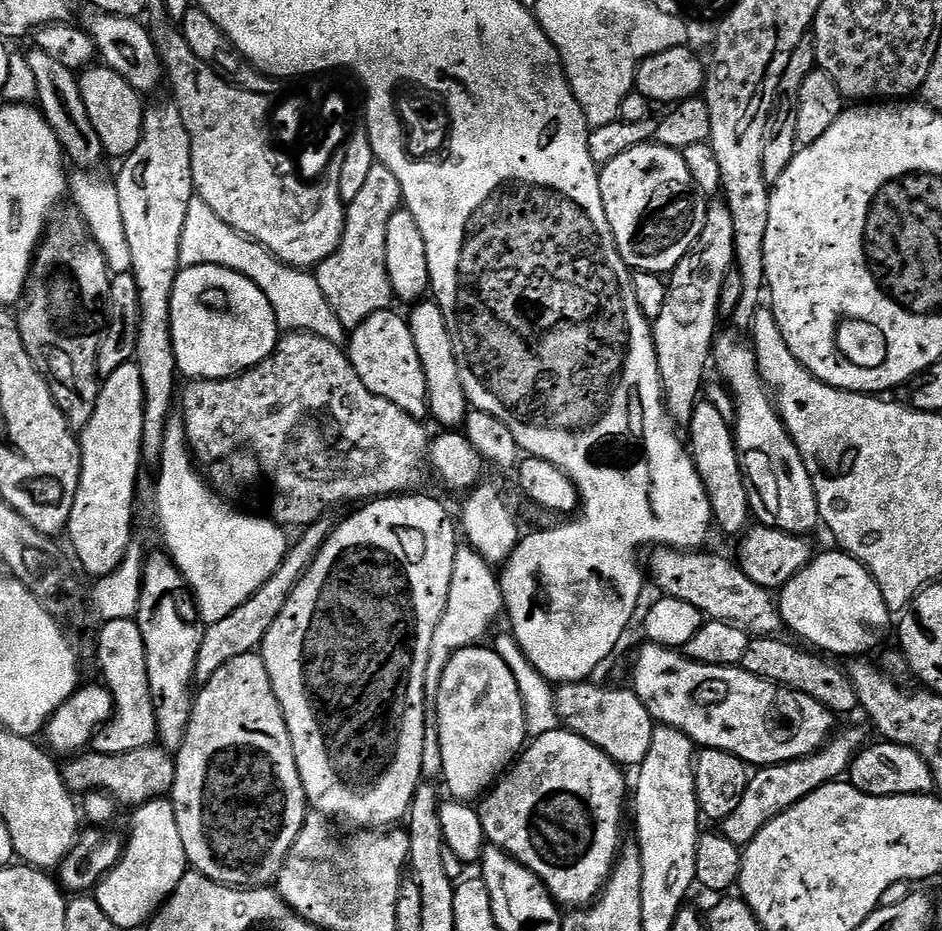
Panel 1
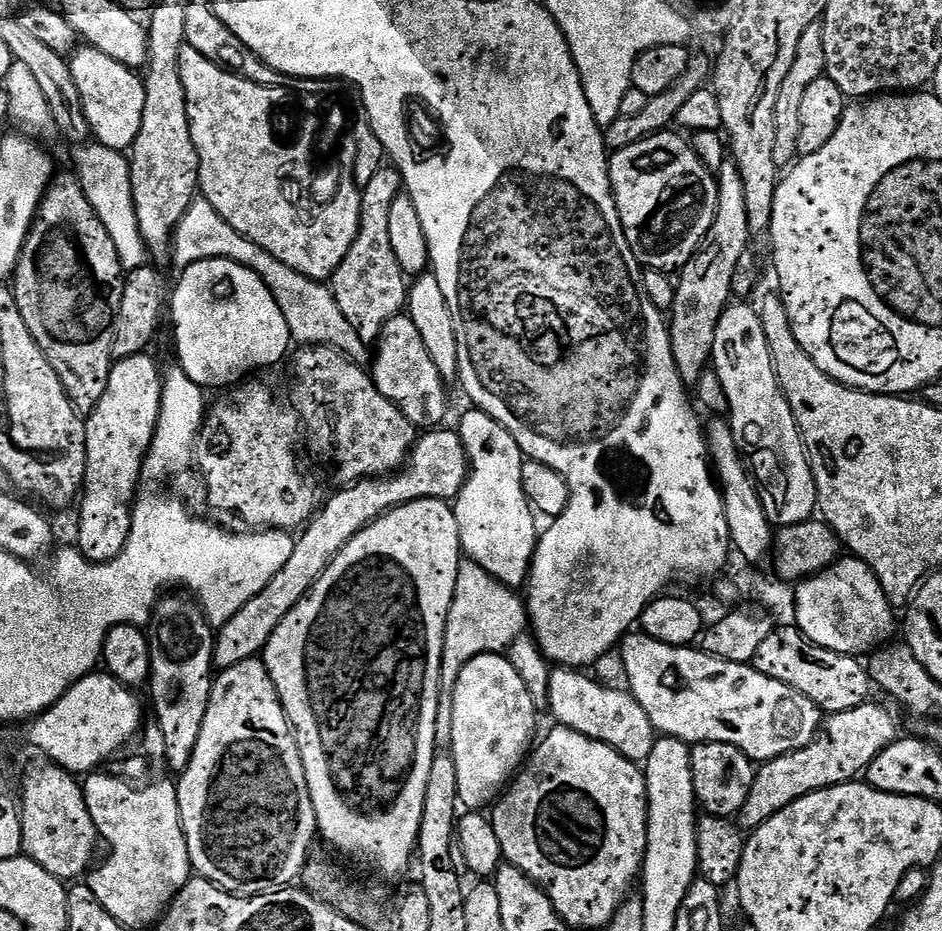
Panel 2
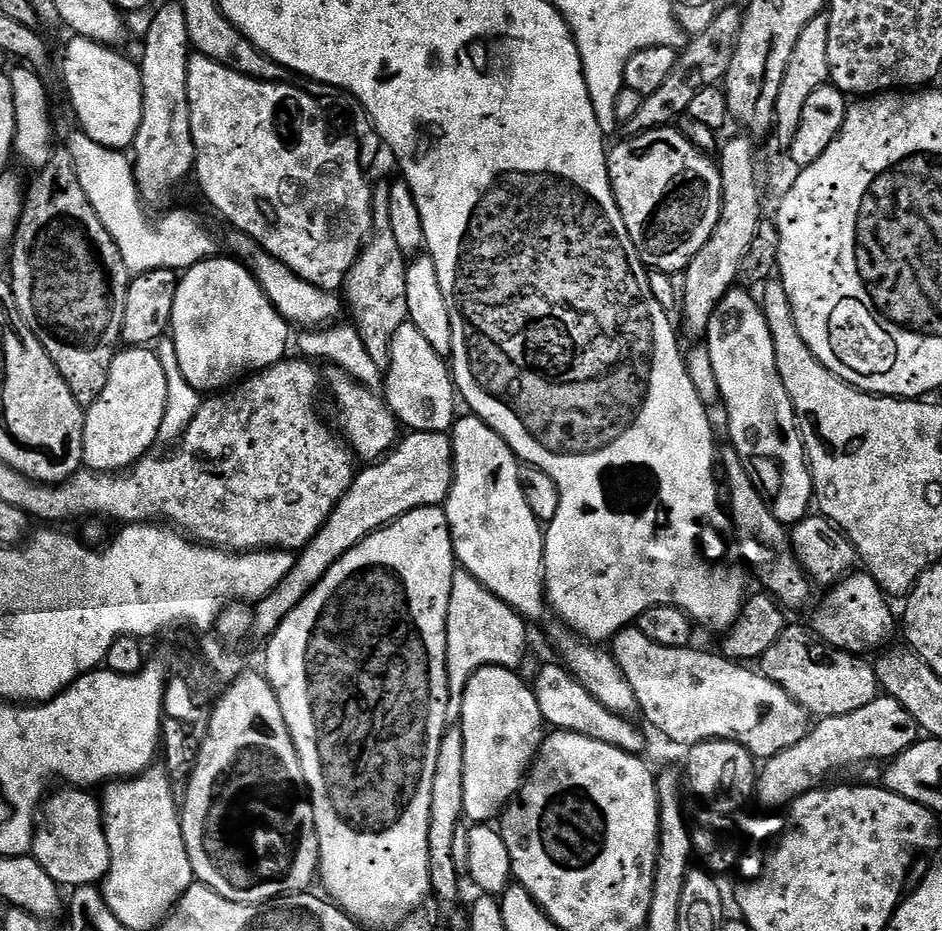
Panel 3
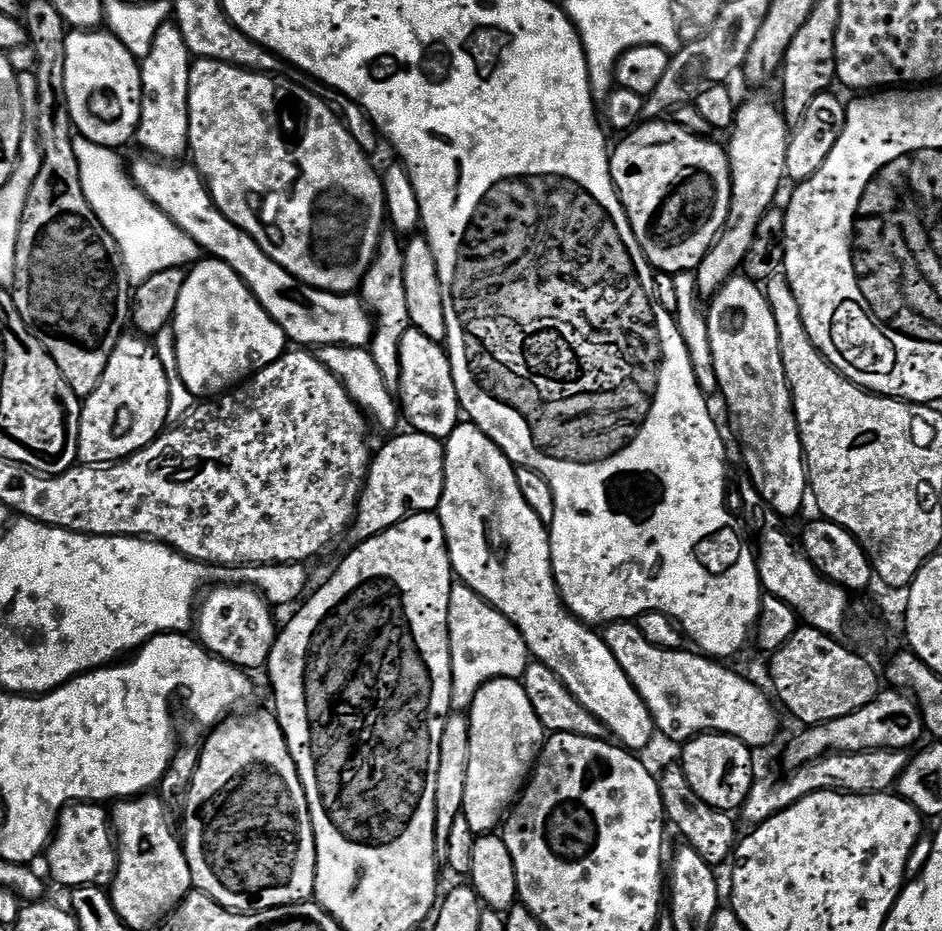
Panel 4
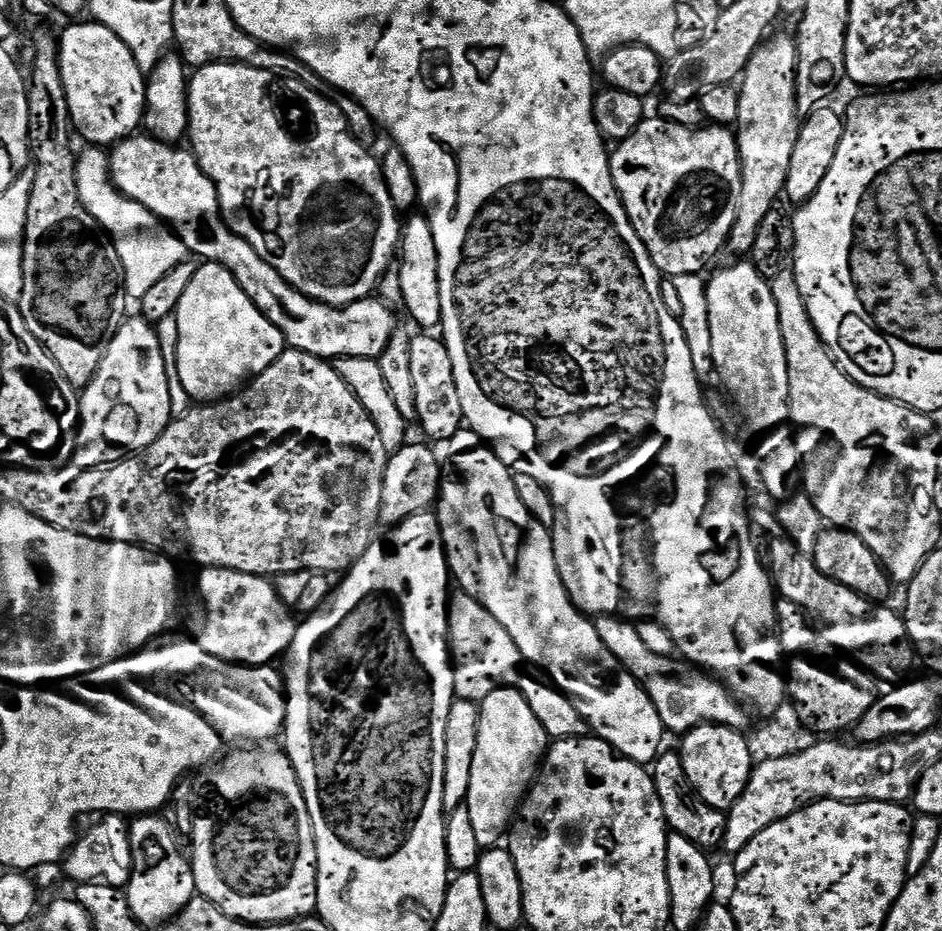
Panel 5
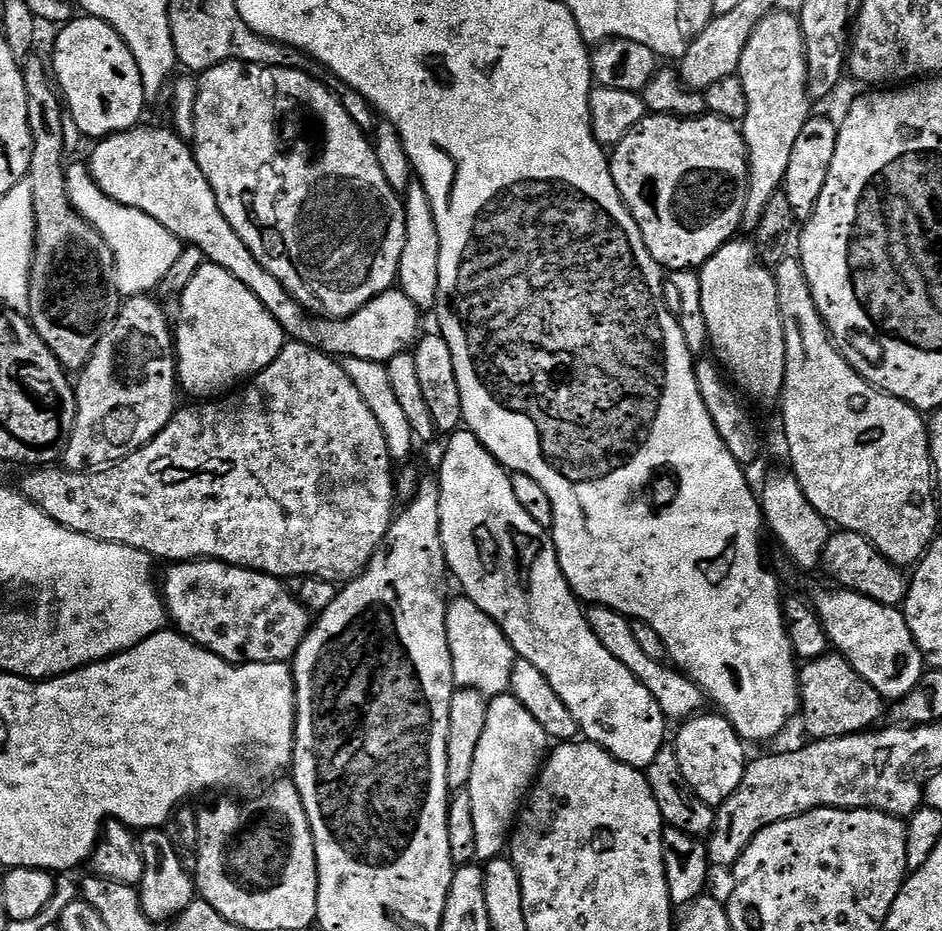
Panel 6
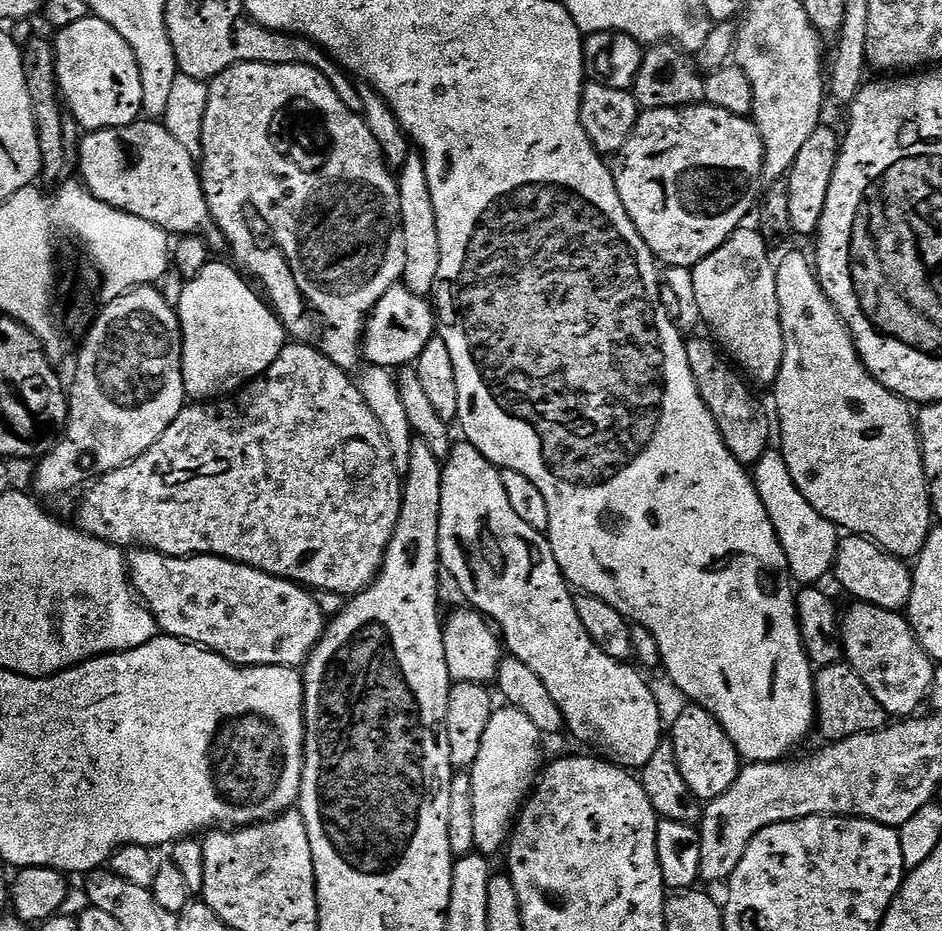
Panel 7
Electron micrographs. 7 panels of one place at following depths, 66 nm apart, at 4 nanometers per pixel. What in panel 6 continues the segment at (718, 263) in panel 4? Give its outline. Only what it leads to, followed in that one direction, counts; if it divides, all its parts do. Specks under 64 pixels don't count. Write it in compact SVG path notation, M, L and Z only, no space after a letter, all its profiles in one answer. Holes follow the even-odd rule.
M783 10L767 16L754 30L738 73L746 90L748 109L742 121L744 141L748 146L748 197L744 211L743 231L755 233L766 202L781 191L786 166L790 166L790 150L802 134L802 126L813 115L813 101L808 94L808 63L804 53L804 35L799 19Z

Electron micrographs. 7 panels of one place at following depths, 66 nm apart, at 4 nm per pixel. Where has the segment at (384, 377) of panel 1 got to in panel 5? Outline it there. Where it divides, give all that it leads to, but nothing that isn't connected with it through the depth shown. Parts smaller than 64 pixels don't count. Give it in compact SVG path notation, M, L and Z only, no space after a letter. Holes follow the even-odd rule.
M436 334L412 336L410 346L410 370L414 373L414 398L416 399L416 420L424 427L428 436L440 442L454 438L462 431L465 423L462 414L462 398L458 398L458 386L454 382L454 366L450 362L448 348Z

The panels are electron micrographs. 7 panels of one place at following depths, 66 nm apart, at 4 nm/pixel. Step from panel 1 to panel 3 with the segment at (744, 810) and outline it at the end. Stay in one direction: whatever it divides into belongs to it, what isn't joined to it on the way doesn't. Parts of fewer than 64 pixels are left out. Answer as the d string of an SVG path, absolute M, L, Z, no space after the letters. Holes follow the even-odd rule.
M885 694L877 695L876 700L862 706L862 710L817 719L809 727L802 742L794 742L794 746L786 746L786 750L763 761L756 778L755 803L768 808L764 810L783 809L807 792L817 791L827 776L843 768L859 769L869 762L892 760L921 736L919 725L905 706Z

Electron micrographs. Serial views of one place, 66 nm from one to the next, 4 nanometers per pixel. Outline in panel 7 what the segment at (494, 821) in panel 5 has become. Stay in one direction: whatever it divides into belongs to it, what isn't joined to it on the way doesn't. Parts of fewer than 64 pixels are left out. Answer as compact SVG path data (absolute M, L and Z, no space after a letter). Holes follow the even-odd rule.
M507 706L493 711L490 726L486 726L486 734L482 734L482 750L478 750L478 758L470 770L475 851L485 858L505 851L513 827L537 783L541 771L540 740L542 733L526 714Z

